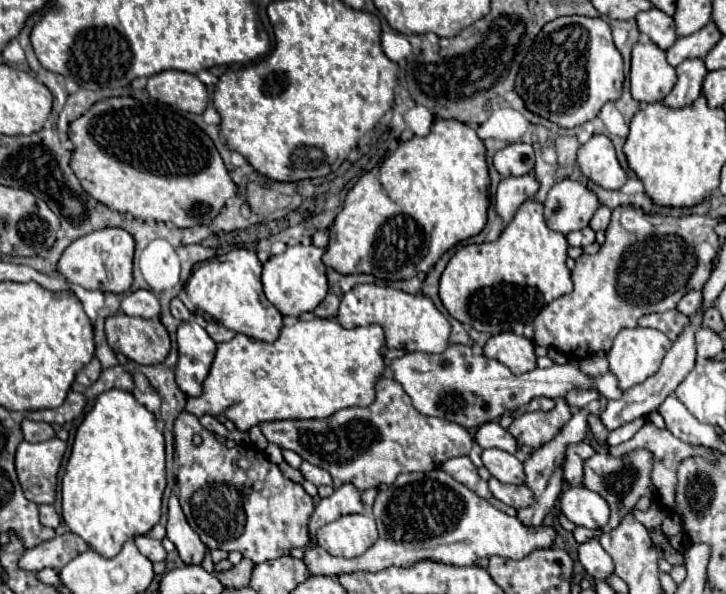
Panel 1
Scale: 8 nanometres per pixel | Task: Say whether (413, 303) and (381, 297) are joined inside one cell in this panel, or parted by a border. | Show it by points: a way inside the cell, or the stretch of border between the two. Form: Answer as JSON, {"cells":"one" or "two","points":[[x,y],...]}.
{"cells":"one","points":[[386,293]]}

